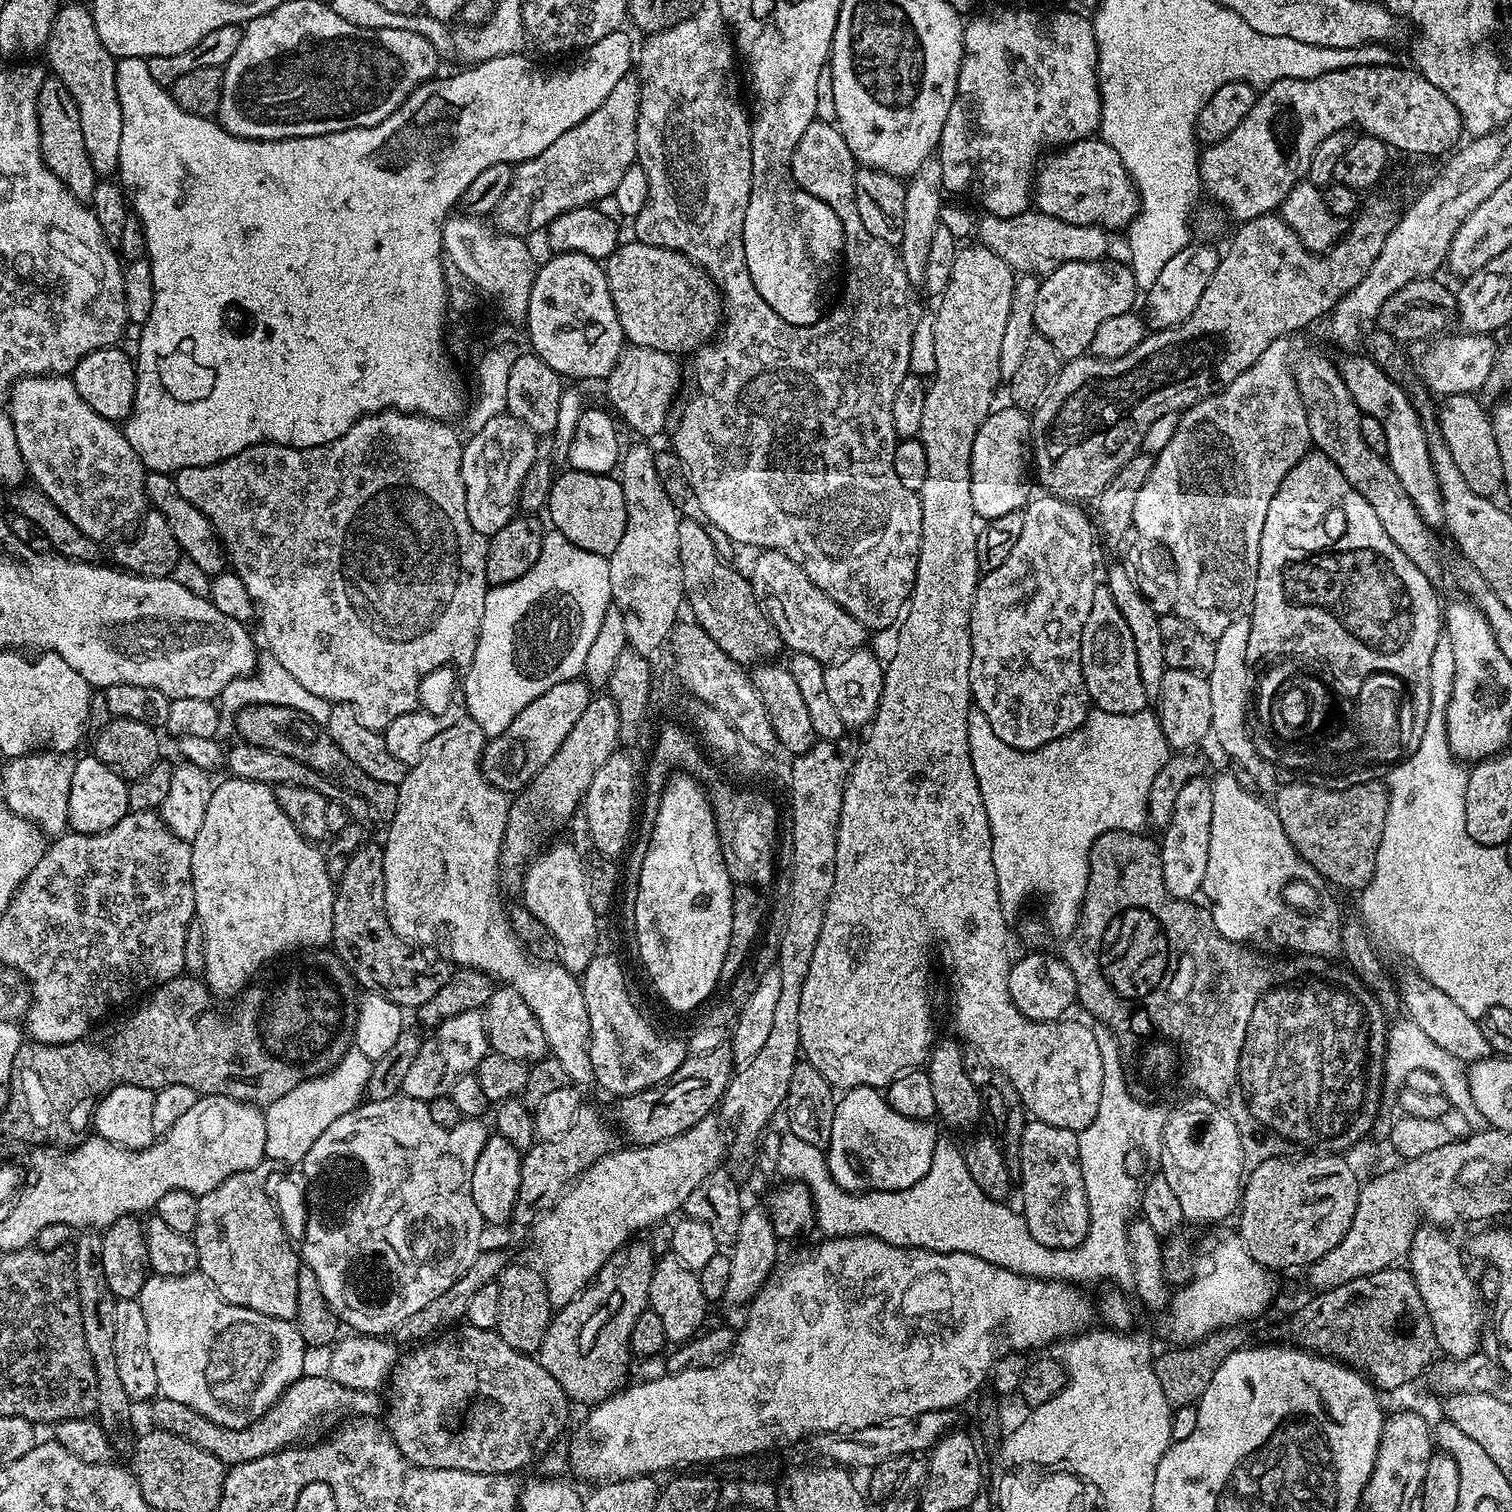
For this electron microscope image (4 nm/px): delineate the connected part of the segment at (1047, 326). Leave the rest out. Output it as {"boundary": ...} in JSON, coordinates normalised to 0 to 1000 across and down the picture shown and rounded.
{"boundary":[[[735,171],[705,173],[705,176],[700,176],[700,179],[688,185],[687,200],[684,200],[684,217],[700,231],[702,239],[718,235],[724,218],[731,210],[749,206],[753,191],[749,178],[745,174],[740,175]]]}

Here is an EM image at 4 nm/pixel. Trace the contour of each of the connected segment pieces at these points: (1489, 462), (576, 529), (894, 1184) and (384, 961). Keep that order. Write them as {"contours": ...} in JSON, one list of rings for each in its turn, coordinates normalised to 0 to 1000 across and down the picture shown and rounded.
{"contours":[[[[974,261],[954,263],[951,267],[950,278],[952,280],[952,286],[956,295],[959,295],[962,306],[964,306],[967,316],[970,316],[970,321],[972,321],[975,327],[987,329],[990,327],[989,325],[995,323],[993,303],[991,300],[991,292],[988,290],[985,271],[981,271],[976,264],[977,263]]],[[[371,312],[366,317],[362,339],[367,351],[377,356],[380,361],[390,364],[390,366],[404,368],[406,364],[409,364],[409,358],[411,358],[411,353],[414,351],[414,329],[409,317],[405,313]]],[[[562,720],[554,727],[549,755],[548,773],[561,788],[596,788],[615,774],[620,749],[616,743],[597,739],[579,720]]],[[[241,557],[234,562],[231,573],[222,585],[220,623],[224,637],[233,642],[241,656],[253,657],[258,663],[268,668],[276,668],[280,663],[290,657],[298,643],[294,640],[283,640],[278,632],[272,632],[273,628],[258,612],[254,601],[254,562],[251,558]]]]}

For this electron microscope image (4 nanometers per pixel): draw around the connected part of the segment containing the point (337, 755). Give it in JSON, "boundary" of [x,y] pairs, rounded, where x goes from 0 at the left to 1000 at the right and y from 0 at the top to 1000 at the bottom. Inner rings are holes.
{"boundary":[[[165,466],[163,468],[158,469],[155,472],[156,484],[162,492],[173,493],[182,498],[188,499],[190,501],[196,502],[200,506],[210,509],[212,513],[214,513],[221,519],[224,519],[227,523],[232,523],[242,528],[245,533],[247,539],[253,544],[258,544],[263,537],[264,522],[263,519],[248,517],[243,512],[237,509],[231,504],[231,501],[224,495],[221,489],[218,488],[216,482],[212,479],[209,479],[199,470],[193,468],[181,467],[181,466]]]}

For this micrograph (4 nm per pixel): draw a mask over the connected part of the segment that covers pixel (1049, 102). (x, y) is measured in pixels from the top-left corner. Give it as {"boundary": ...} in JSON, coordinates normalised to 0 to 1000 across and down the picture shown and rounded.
{"boundary":[[[659,5],[657,8],[644,11],[643,14],[641,13],[638,17],[638,35],[634,46],[634,57],[628,75],[626,75],[626,81],[623,83],[620,99],[624,124],[628,128],[643,129],[655,143],[670,143],[681,140],[684,130],[684,109],[688,101],[727,88],[728,53],[725,50],[726,41],[725,26],[719,10],[714,11],[712,8],[688,9],[683,5]]]}

